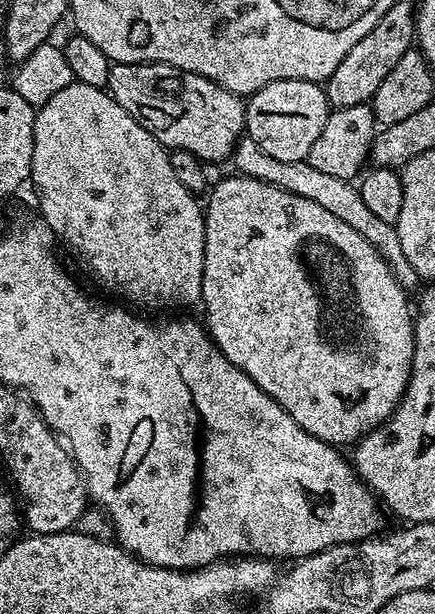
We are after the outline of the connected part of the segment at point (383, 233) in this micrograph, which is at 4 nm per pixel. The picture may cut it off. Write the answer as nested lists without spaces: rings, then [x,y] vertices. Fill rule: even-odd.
[[[247,137],[237,140],[237,146],[234,147],[231,156],[231,163],[237,166],[234,168],[240,174],[255,177],[259,181],[267,181],[279,189],[287,189],[287,193],[307,197],[307,201],[315,201],[315,205],[320,205],[321,208],[327,209],[327,213],[339,217],[339,221],[351,225],[351,229],[355,229],[355,233],[359,233],[367,241],[371,241],[375,253],[379,253],[379,257],[383,257],[383,261],[387,261],[395,281],[399,281],[399,285],[405,288],[406,292],[413,293],[413,290],[415,290],[414,292],[418,290],[417,274],[415,269],[411,269],[411,261],[407,261],[406,255],[403,254],[403,245],[399,241],[396,226],[381,220],[363,202],[361,188],[354,180],[322,173],[321,170],[315,169],[315,165],[311,165],[307,161],[275,161],[275,157],[267,157],[267,153],[263,153],[263,149],[259,149],[259,145],[255,145],[255,141],[251,141]]]

